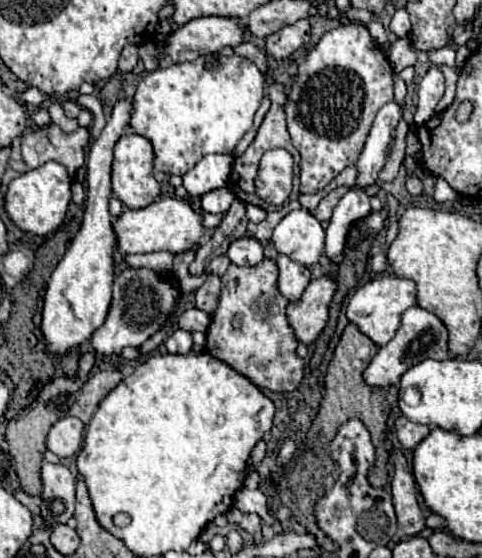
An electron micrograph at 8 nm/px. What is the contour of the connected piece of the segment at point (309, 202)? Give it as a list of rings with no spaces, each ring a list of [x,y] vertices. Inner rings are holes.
[[[332,180],[332,184],[328,184],[324,190],[320,190],[320,192],[316,192],[316,194],[310,194],[310,196],[300,196],[298,200],[300,200],[300,204],[302,204],[302,208],[306,208],[306,210],[310,210],[310,208],[314,208],[320,200],[322,200],[322,196],[326,196],[332,188],[338,188],[336,186],[336,180]]]

